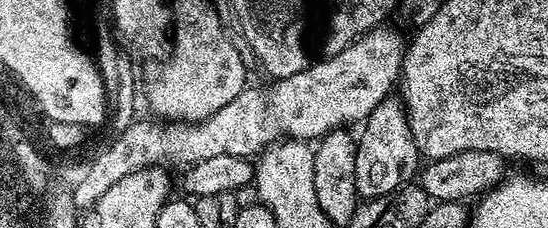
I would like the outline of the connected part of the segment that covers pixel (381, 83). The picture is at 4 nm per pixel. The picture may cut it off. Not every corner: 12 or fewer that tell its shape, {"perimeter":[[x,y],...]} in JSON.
{"perimeter":[[407,42],[344,51],[242,90],[200,122],[133,120],[80,177],[87,209],[138,170],[251,158],[363,122]]}

